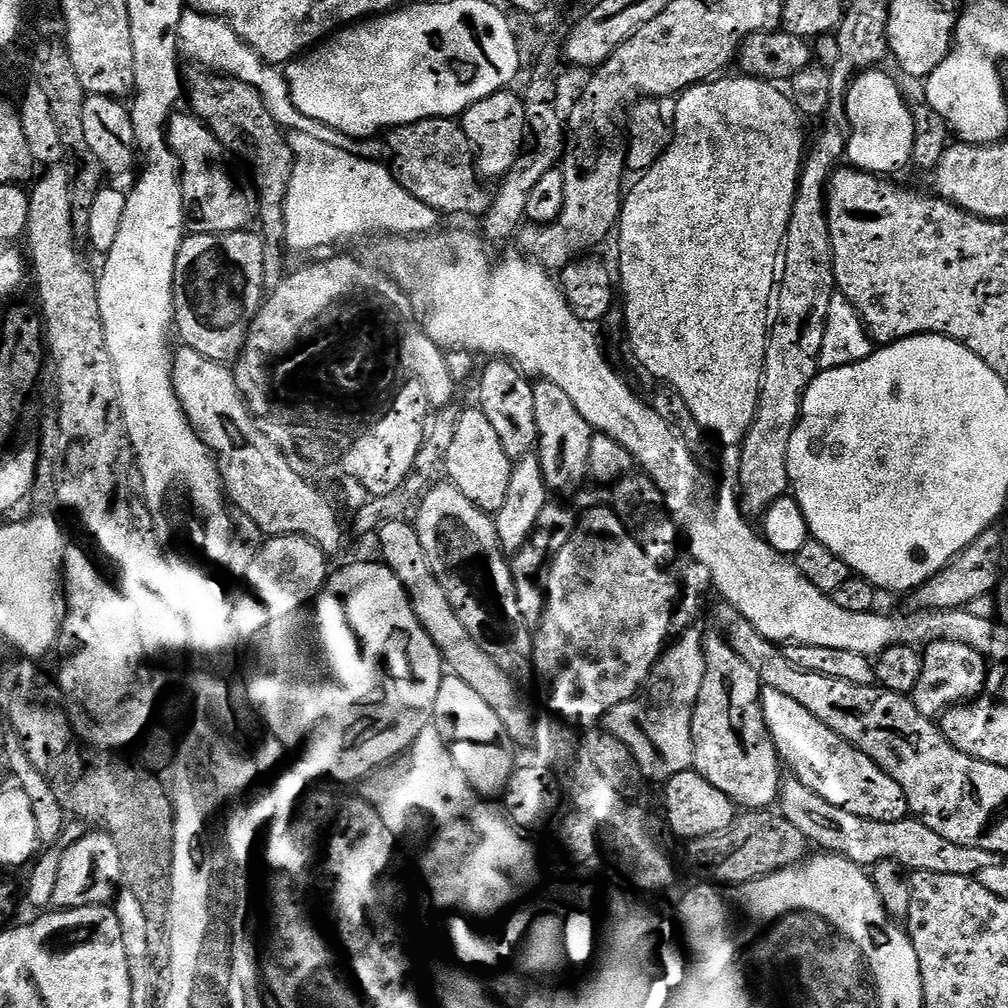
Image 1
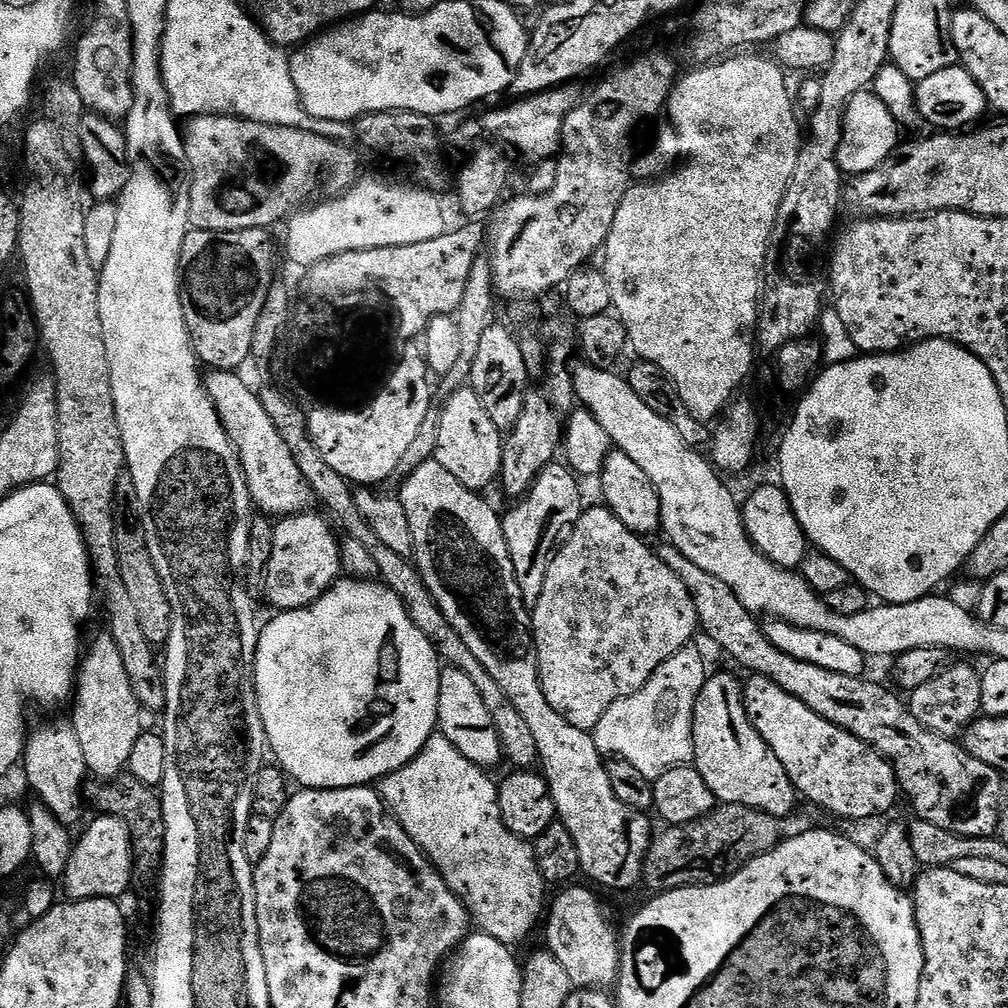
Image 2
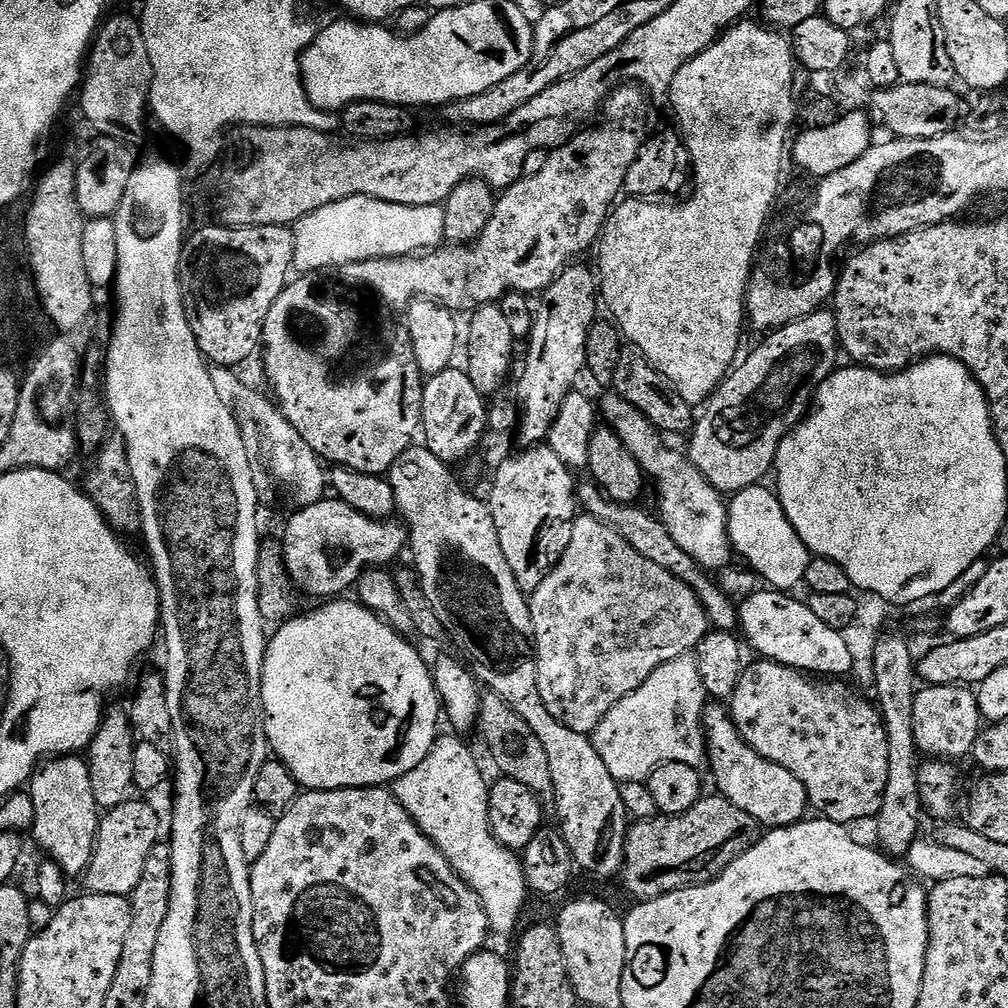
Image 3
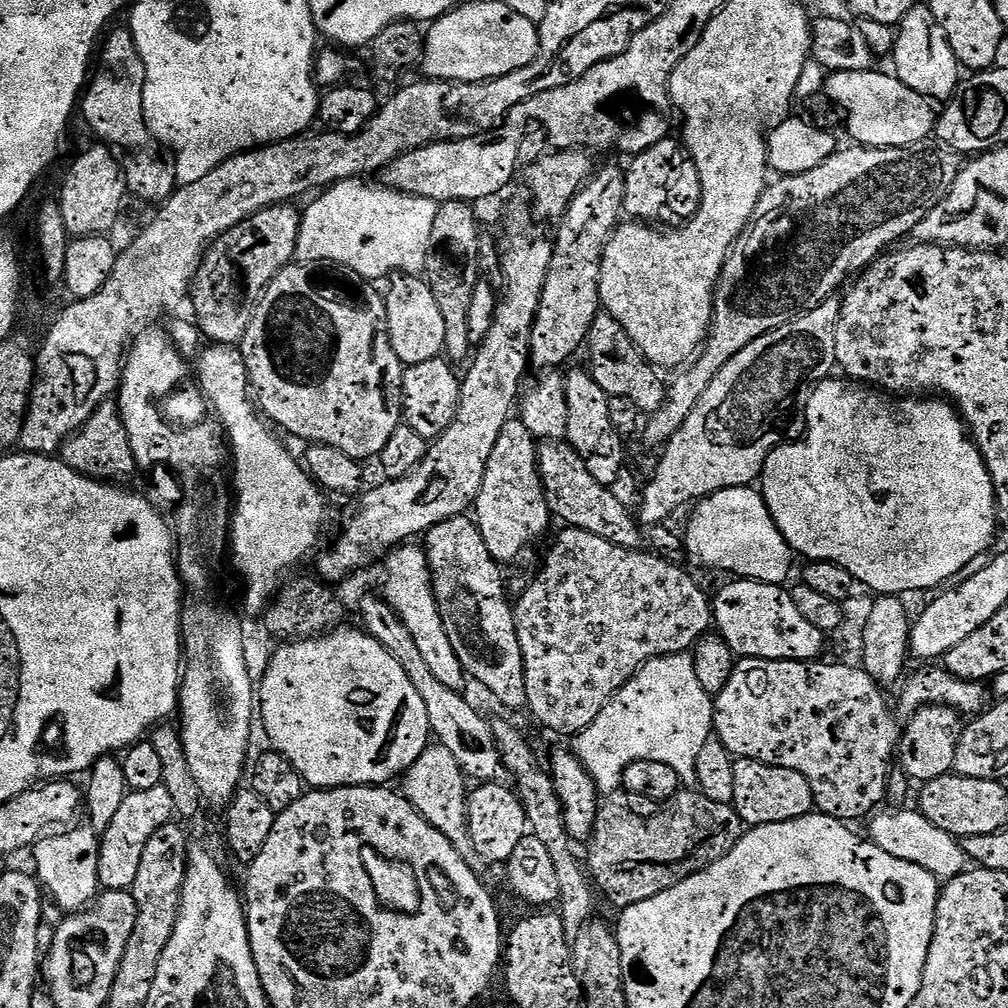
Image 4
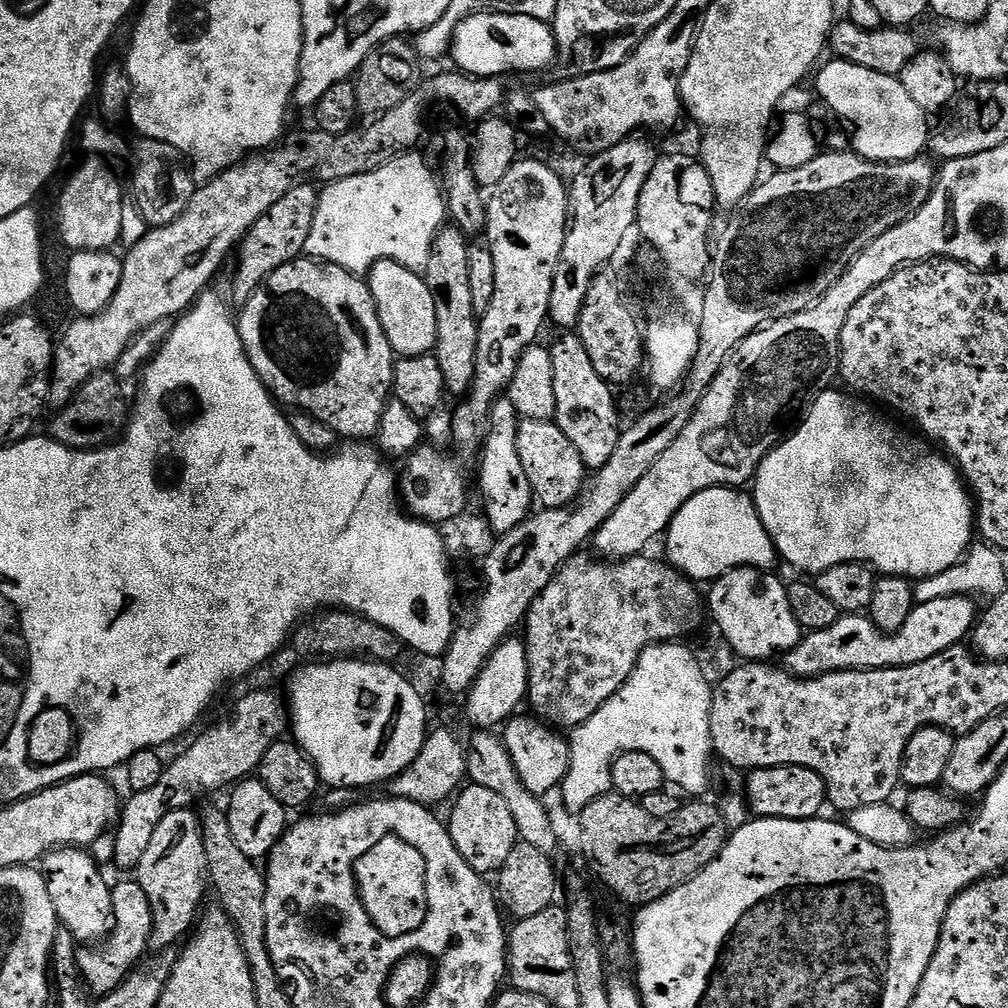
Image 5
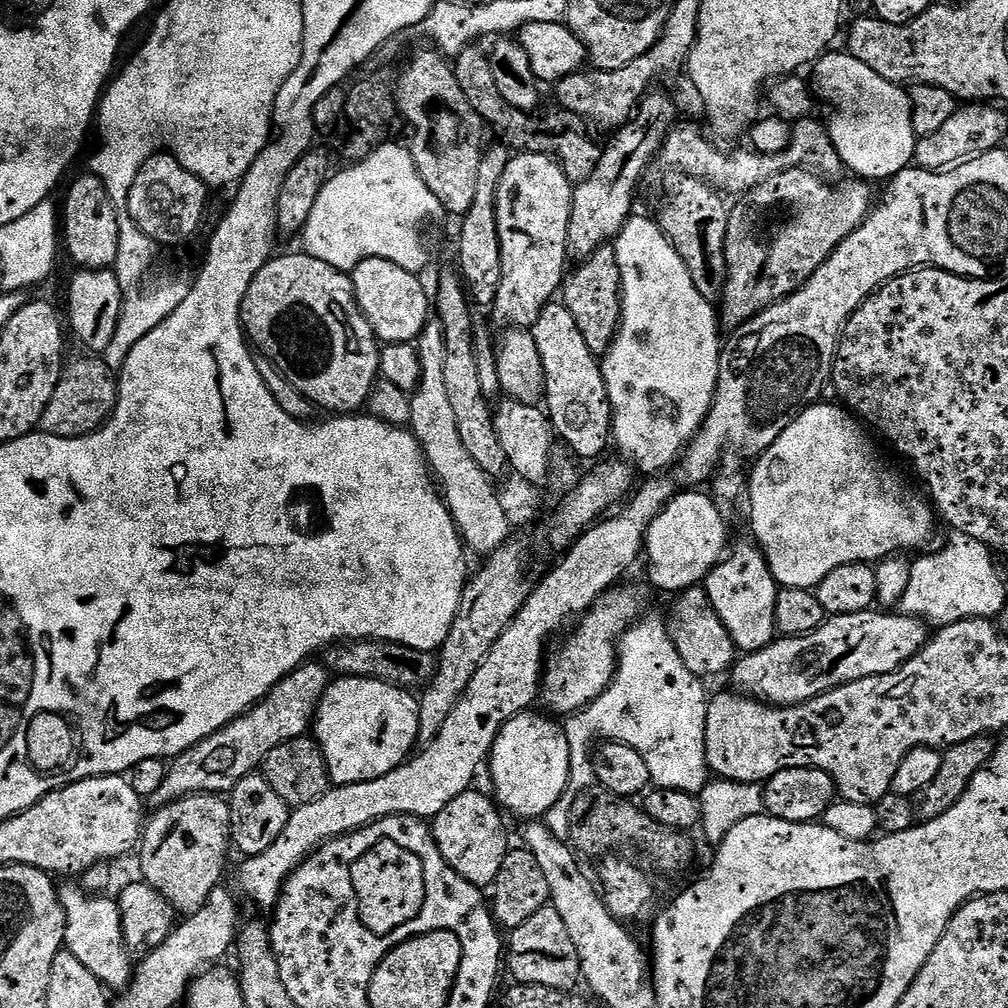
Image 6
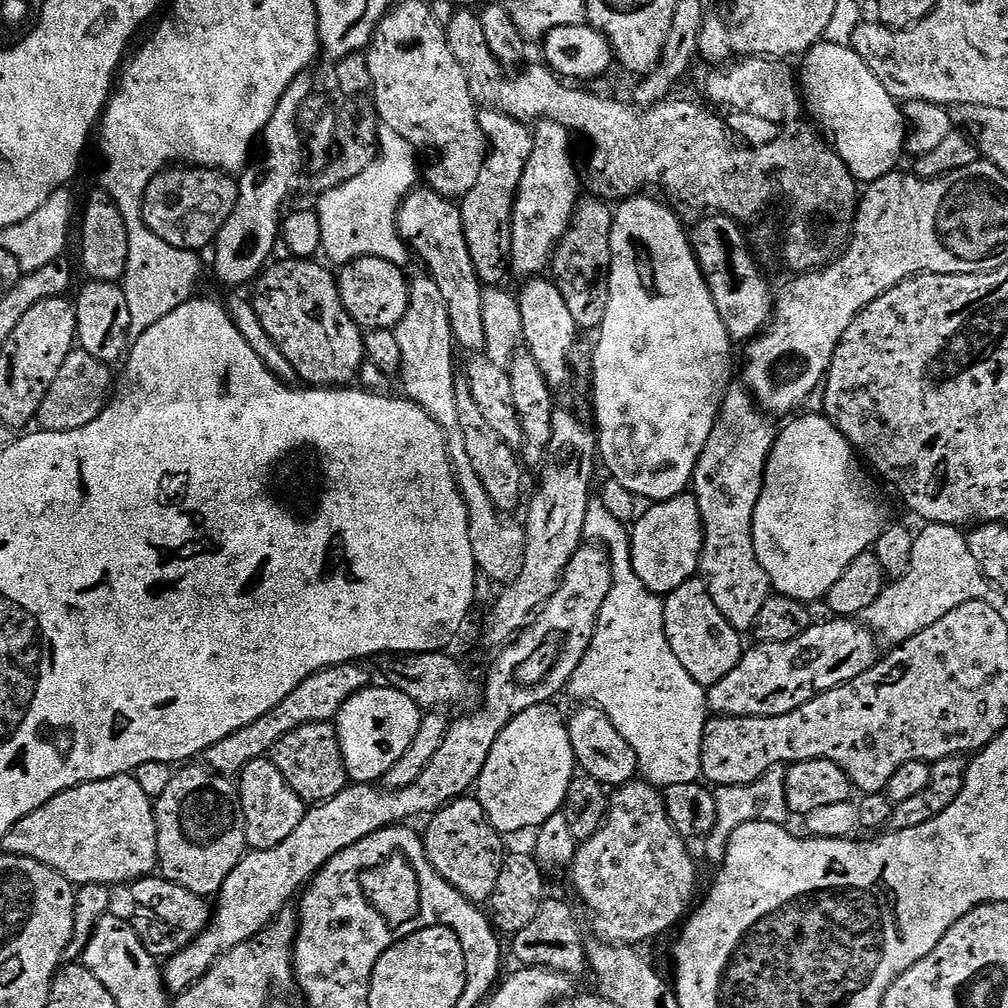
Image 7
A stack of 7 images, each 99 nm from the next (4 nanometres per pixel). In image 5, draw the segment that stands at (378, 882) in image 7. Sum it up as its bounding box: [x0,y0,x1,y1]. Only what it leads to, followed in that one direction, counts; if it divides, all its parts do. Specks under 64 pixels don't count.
[358,838,430,934]

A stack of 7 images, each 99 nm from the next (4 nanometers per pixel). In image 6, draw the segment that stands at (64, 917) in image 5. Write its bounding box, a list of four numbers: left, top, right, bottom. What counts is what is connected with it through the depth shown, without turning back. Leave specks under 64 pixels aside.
[58,882,134,988]

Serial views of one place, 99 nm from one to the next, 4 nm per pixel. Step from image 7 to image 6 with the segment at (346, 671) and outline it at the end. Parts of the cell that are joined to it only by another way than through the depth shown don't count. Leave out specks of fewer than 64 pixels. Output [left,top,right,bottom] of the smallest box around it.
[150,662,330,810]

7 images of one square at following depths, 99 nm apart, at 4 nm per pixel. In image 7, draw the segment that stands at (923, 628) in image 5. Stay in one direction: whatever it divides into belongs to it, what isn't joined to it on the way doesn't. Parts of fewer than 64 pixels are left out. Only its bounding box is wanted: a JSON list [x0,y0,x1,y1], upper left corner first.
[707,618,878,716]

